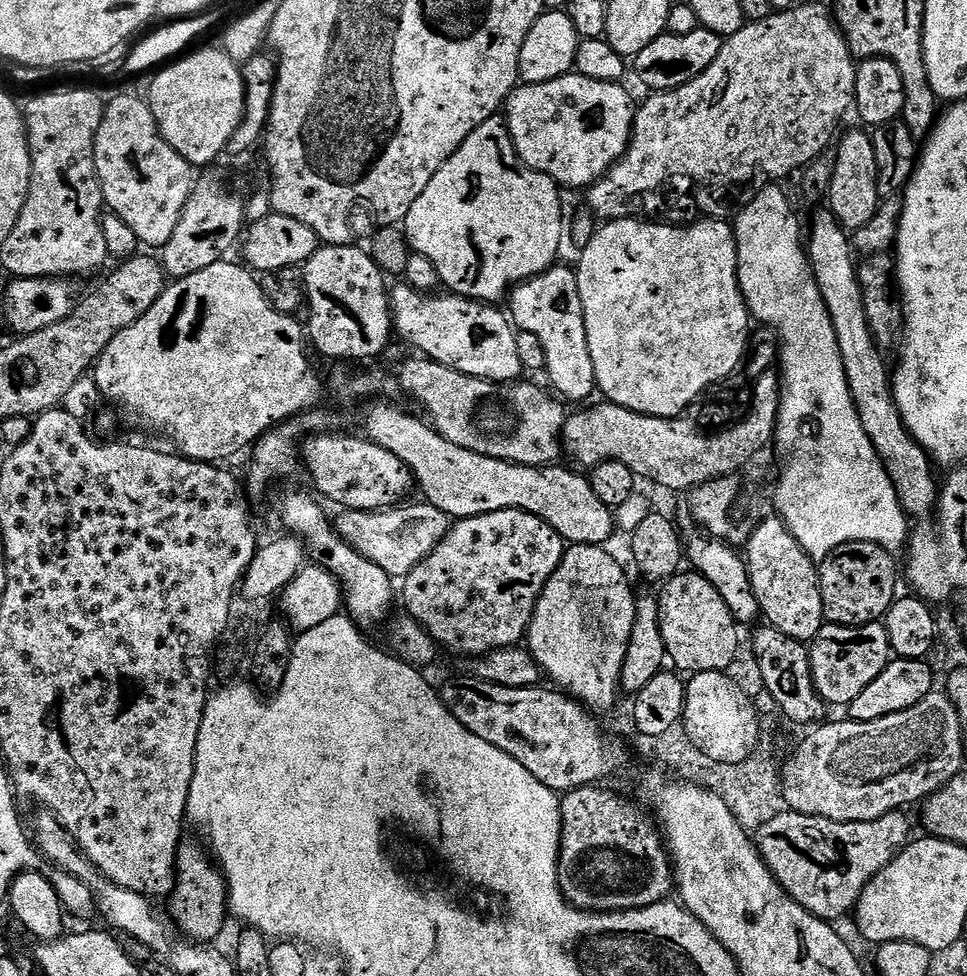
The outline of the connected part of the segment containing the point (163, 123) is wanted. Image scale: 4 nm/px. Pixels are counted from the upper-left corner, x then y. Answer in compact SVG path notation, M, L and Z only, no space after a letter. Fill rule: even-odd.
M220 50L216 52L196 51L191 51L175 62L161 67L151 77L153 78L152 93L147 93L146 96L148 108L156 119L162 138L175 152L182 154L182 158L186 158L188 164L193 166L212 164L220 155L222 157L225 155L228 139L232 137L234 130L240 124L246 103L246 97L244 97L246 77L241 65L235 64Z

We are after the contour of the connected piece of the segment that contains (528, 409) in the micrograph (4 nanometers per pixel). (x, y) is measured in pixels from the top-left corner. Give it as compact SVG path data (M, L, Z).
M416 358L408 360L400 368L400 388L412 400L424 407L423 415L433 428L440 433L445 442L511 464L521 464L527 468L552 466L562 456L562 433L566 419L565 405L551 391L539 388L536 384L513 382L496 384L492 380L483 380L462 374L450 366L442 366L436 360Z

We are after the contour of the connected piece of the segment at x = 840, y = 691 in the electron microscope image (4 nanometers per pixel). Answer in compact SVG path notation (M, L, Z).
M877 622L860 627L828 624L811 641L810 655L812 658L812 677L818 694L824 699L825 705L852 703L882 670L893 655L892 647L888 644L888 632L883 623Z

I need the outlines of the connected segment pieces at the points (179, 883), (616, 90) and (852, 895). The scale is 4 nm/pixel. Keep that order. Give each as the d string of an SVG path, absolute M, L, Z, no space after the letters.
M181 843L177 850L176 883L168 898L168 910L177 929L195 943L211 943L219 936L228 919L228 886L223 873L211 860L207 851L196 844Z
M567 74L541 84L521 83L509 94L506 101L508 133L512 136L512 147L520 161L528 168L546 174L561 189L591 188L623 158L628 143L632 140L634 103L632 104L624 86L620 82L598 82L579 74Z
M787 810L754 832L756 848L774 878L810 914L837 922L855 909L862 890L913 839L907 811L891 812L870 822L834 822Z

